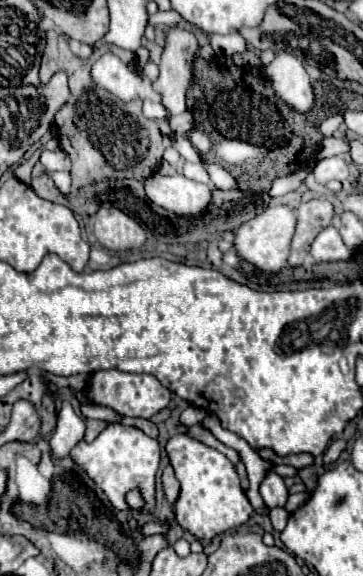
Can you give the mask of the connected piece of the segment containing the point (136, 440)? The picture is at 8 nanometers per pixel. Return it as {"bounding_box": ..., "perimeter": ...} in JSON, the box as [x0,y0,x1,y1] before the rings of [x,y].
{"bounding_box":[70,424,160,514],"perimeter":[[[112,424],[110,428],[100,432],[92,444],[76,444],[72,448],[70,456],[108,494],[110,502],[118,510],[130,510],[128,504],[124,502],[124,494],[130,488],[138,488],[146,500],[144,514],[152,512],[152,508],[154,508],[154,478],[156,478],[156,470],[160,464],[158,440],[146,436],[144,432],[136,432],[136,428]]]}

